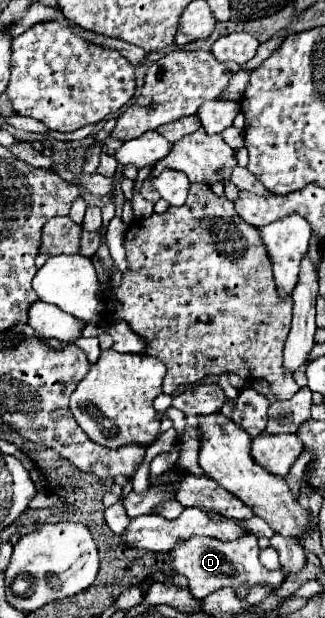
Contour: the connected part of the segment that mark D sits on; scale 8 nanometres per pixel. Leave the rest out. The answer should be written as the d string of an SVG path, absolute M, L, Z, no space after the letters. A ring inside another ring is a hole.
M246 533L244 537L238 537L236 541L214 541L214 537L192 537L188 541L180 541L176 549L172 549L170 555L170 573L164 581L164 585L170 587L172 579L176 575L184 575L188 579L188 587L196 599L204 599L212 591L218 591L220 587L236 587L240 583L256 585L266 583L270 587L278 587L284 577L280 571L268 571L258 561L258 543L256 535Z

